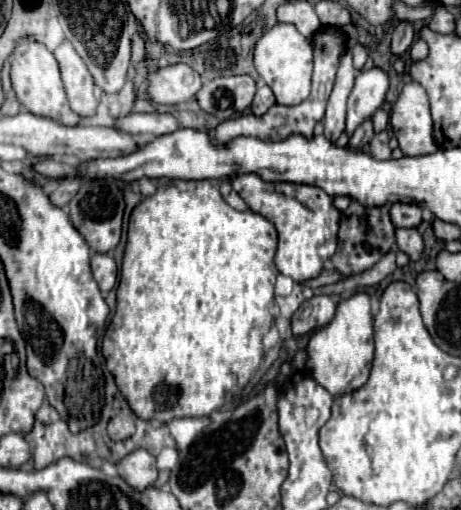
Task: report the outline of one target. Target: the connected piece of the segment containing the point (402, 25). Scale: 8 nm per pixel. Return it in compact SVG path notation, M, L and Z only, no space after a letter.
M407 20L399 22L397 28L395 28L395 32L393 32L393 40L391 40L393 54L401 56L403 52L407 52L409 46L411 46L411 42L413 42L413 34L415 34L413 22L407 22Z

